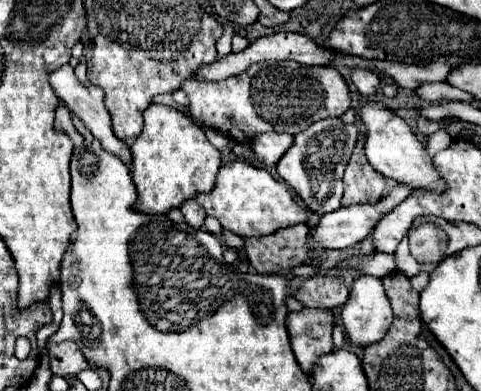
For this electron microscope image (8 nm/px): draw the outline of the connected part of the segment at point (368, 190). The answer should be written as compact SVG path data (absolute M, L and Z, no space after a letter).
M361 133L353 155L345 167L345 175L343 175L343 183L345 183L345 193L341 199L343 207L349 205L373 205L383 197L385 191L385 179L367 163L367 157L363 153L363 143L365 143L365 135Z

